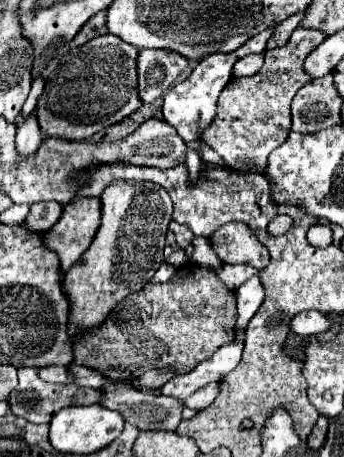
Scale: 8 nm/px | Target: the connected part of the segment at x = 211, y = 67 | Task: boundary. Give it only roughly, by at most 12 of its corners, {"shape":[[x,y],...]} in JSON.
{"shape":[[274,27],[214,53],[164,95],[164,121],[200,155],[232,65],[264,53]]}

